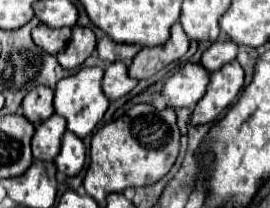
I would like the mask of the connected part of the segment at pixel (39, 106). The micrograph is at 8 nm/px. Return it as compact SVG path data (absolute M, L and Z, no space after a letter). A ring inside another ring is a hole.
M37 85L33 87L27 97L21 103L21 111L23 115L33 123L39 125L41 121L49 119L55 109L53 109L53 89L45 87L45 85Z

